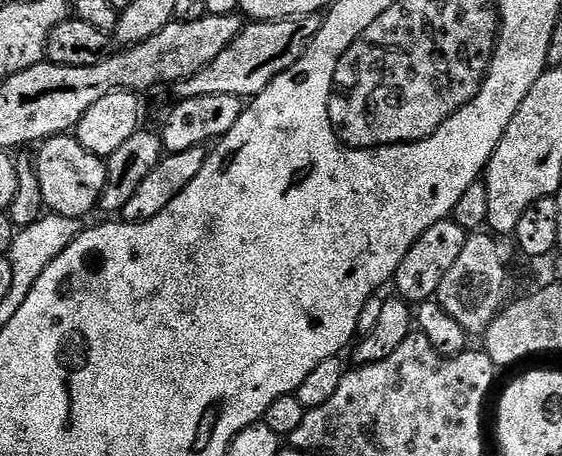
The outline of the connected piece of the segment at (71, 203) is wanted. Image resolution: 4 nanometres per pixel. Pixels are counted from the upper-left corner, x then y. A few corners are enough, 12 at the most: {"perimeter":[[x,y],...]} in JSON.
{"perimeter":[[73,135],[46,138],[33,157],[44,206],[96,212],[104,158]]}

